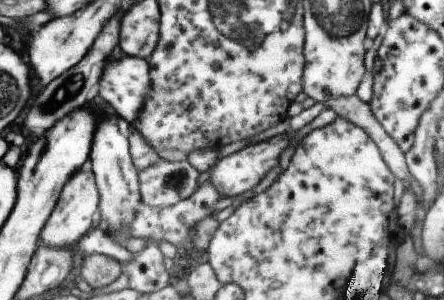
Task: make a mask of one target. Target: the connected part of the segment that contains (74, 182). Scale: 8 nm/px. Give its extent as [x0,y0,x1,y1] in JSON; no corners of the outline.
[40,169,99,249]

